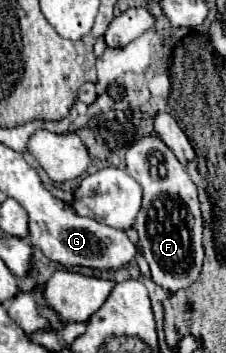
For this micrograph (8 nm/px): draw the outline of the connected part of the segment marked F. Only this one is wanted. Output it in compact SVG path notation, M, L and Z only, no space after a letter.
M146 136L146 138L138 140L126 152L126 166L128 166L130 176L144 190L142 208L138 212L138 218L136 218L136 230L138 230L144 258L150 264L152 280L168 292L178 292L180 288L188 288L192 282L198 280L200 268L204 262L204 220L202 220L196 184L192 182L186 168L176 160L172 150L158 136Z

